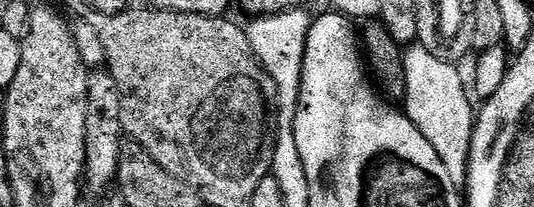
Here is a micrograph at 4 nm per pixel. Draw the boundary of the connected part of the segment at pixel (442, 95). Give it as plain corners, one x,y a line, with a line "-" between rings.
420,46
410,47
405,52
407,90
403,111
419,130
419,134
423,134
423,138
427,138
431,146
435,146
435,154
439,154
439,162
443,162
451,182
455,182
455,186
461,190
466,187
469,174
475,104
467,91
466,81
465,84
461,81
460,70
447,61
445,56
436,56

